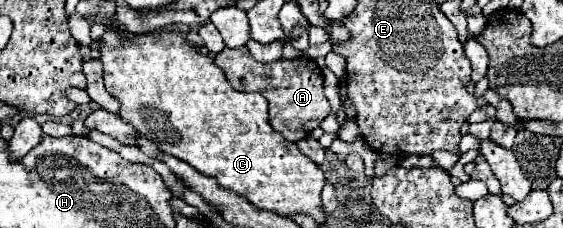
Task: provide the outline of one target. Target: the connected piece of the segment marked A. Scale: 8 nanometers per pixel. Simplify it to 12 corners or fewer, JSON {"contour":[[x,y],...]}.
{"contour":[[225,48],[215,64],[239,92],[269,102],[289,142],[331,112],[323,74],[307,58],[257,62]]}

